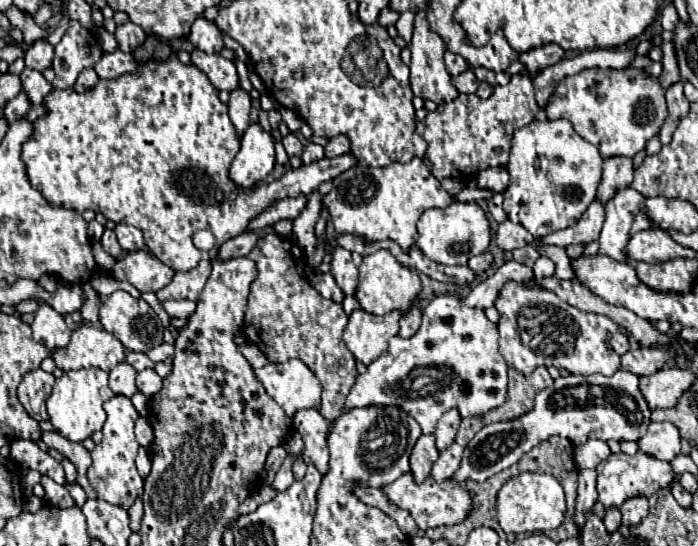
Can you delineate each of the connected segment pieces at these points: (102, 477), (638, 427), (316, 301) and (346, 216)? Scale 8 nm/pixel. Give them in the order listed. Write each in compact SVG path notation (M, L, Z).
M115 395L113 399L109 399L105 403L105 413L107 413L107 421L103 425L103 441L91 451L93 465L89 467L87 477L89 477L89 483L93 485L93 489L97 491L99 499L113 503L113 505L131 507L135 497L143 491L143 479L135 467L135 455L137 455L139 445L133 435L133 425L137 421L139 413L133 407L131 399L121 397L121 395Z
M617 371L611 377L605 375L567 375L567 377L557 377L555 383L543 391L539 391L535 395L533 401L533 409L523 413L517 419L511 421L499 421L499 423L489 423L485 425L465 447L465 455L461 461L461 467L455 473L455 481L485 481L489 477L493 477L495 473L515 465L525 453L529 453L533 447L537 447L539 443L551 439L551 437L565 437L569 439L573 445L583 445L589 439L601 439L601 441L609 441L615 439L619 443L623 441L639 441L645 433L647 427L651 423L649 419L651 411L647 407L647 401L641 397L639 391L639 377L629 373L629 371Z
M277 233L265 235L249 257L257 263L257 279L251 283L249 305L245 311L243 333L247 341L255 343L257 339L261 351L271 363L301 359L321 381L323 395L319 413L333 423L343 413L345 397L359 375L355 369L355 357L343 341L349 315L339 303L321 297L321 293L307 283L303 253L289 239Z
M413 159L413 161L405 163L405 165L401 165L401 163L389 165L385 169L355 165L351 169L347 169L343 175L333 179L333 191L325 197L325 207L331 213L331 219L333 219L333 225L335 225L337 233L361 235L367 241L393 239L401 247L411 247L417 241L417 227L415 227L415 223L417 223L417 219L421 217L423 211L427 211L431 207L445 209L447 205L451 205L449 193L439 185L439 179L433 177L433 173L421 163L421 159Z

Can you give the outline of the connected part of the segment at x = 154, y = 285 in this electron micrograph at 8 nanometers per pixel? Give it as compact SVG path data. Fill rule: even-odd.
M131 251L123 259L117 259L113 275L121 281L129 281L139 291L157 291L169 283L173 269L165 267L149 251Z

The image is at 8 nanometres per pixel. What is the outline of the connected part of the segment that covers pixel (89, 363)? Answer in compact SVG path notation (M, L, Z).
M79 325L67 347L59 347L51 353L55 365L61 371L99 367L103 371L111 371L113 365L125 359L123 345L105 329L93 325Z

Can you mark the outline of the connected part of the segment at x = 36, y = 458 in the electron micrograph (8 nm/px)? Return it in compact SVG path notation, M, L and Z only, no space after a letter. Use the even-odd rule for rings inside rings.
M17 439L11 443L11 459L17 461L21 469L35 469L41 475L49 475L57 483L65 483L65 473L59 461L55 461L49 453L37 447L35 441Z

